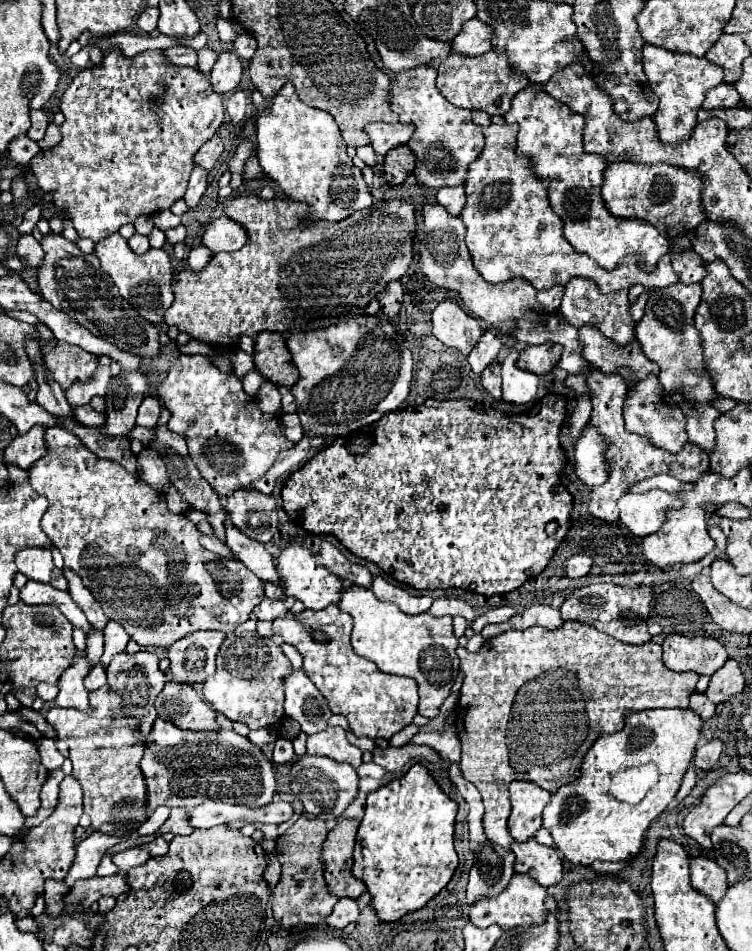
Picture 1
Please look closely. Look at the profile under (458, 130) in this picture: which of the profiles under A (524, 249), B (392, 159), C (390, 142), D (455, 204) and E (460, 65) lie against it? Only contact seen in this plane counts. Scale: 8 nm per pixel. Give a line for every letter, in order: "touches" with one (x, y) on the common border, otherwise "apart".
A: touches (477, 156)
B: touches (414, 156)
C: touches (413, 125)
D: touches (449, 186)
E: touches (446, 97)

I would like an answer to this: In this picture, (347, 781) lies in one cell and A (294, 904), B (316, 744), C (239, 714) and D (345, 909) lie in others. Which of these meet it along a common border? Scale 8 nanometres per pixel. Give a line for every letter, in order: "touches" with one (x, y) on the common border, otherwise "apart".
A: touches (313, 816)
B: touches (332, 759)
C: apart
D: apart

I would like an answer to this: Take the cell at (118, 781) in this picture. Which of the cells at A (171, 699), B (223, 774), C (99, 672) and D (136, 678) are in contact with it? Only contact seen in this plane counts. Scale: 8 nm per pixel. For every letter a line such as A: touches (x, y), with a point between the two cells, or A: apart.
A: apart
B: touches (144, 777)
C: touches (97, 688)
D: touches (126, 713)

